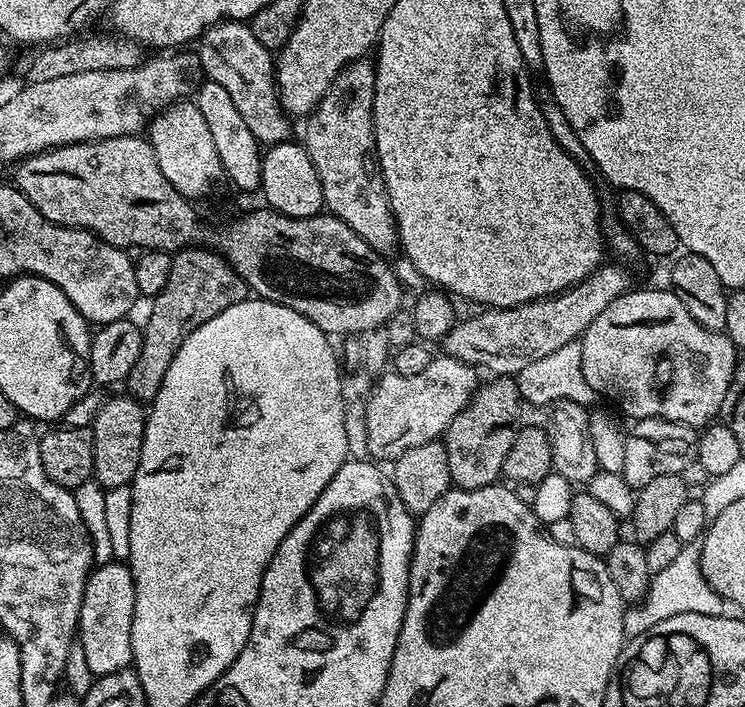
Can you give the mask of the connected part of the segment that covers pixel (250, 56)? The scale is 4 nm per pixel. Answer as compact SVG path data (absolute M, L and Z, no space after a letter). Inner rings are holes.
M222 20L205 30L198 47L198 64L203 75L218 82L218 86L226 86L226 94L230 94L238 114L242 114L246 126L250 126L250 134L264 146L285 143L291 137L288 135L293 121L280 105L274 56L254 38L251 27L239 20Z

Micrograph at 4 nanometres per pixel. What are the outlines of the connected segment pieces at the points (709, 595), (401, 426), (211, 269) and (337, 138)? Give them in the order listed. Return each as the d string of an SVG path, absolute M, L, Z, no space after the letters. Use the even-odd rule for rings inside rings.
M685 543L681 547L674 566L666 566L666 570L655 573L651 577L648 590L635 606L624 613L624 631L629 637L640 636L650 630L658 622L666 622L666 618L674 618L674 614L706 614L707 616L723 616L726 604L721 597L712 591L706 582L700 565L700 544Z
M447 354L437 355L430 362L430 366L426 366L426 370L422 370L422 374L403 376L391 370L385 371L380 376L382 378L377 382L376 389L370 394L368 392L366 396L362 429L364 429L364 440L368 443L369 453L367 452L367 455L376 462L384 462L380 460L395 462L406 450L422 446L423 443L431 440L440 440L448 431L450 422L465 408L472 398L472 393L476 391L478 387L476 372L475 367L455 360L454 357Z
M200 247L182 248L172 256L170 278L164 291L159 292L151 301L152 313L149 314L148 321L143 321L142 354L138 362L134 362L134 370L130 370L126 381L127 387L132 387L129 388L131 395L141 402L155 400L162 386L162 378L166 378L166 370L170 370L174 354L192 331L210 322L210 318L214 318L222 310L249 299L248 285L228 265L219 251L211 247L210 249Z
M367 59L354 60L346 65L336 75L336 80L328 88L328 93L320 99L320 103L312 109L307 117L308 125L304 128L302 143L314 162L314 170L318 170L318 178L322 182L324 208L331 215L336 216L354 234L358 234L366 241L368 247L381 254L398 244L396 218L392 214L392 207L388 201L388 191L384 185L384 176L380 173L380 161L376 158L376 131L372 121L372 107L376 93L376 69Z

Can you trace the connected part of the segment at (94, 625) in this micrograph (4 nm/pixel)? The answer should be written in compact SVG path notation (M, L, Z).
M101 563L93 567L88 574L88 581L82 594L78 642L82 646L82 654L86 654L89 670L96 678L121 672L123 668L133 663L132 623L136 587L132 570L127 563L116 563Z

